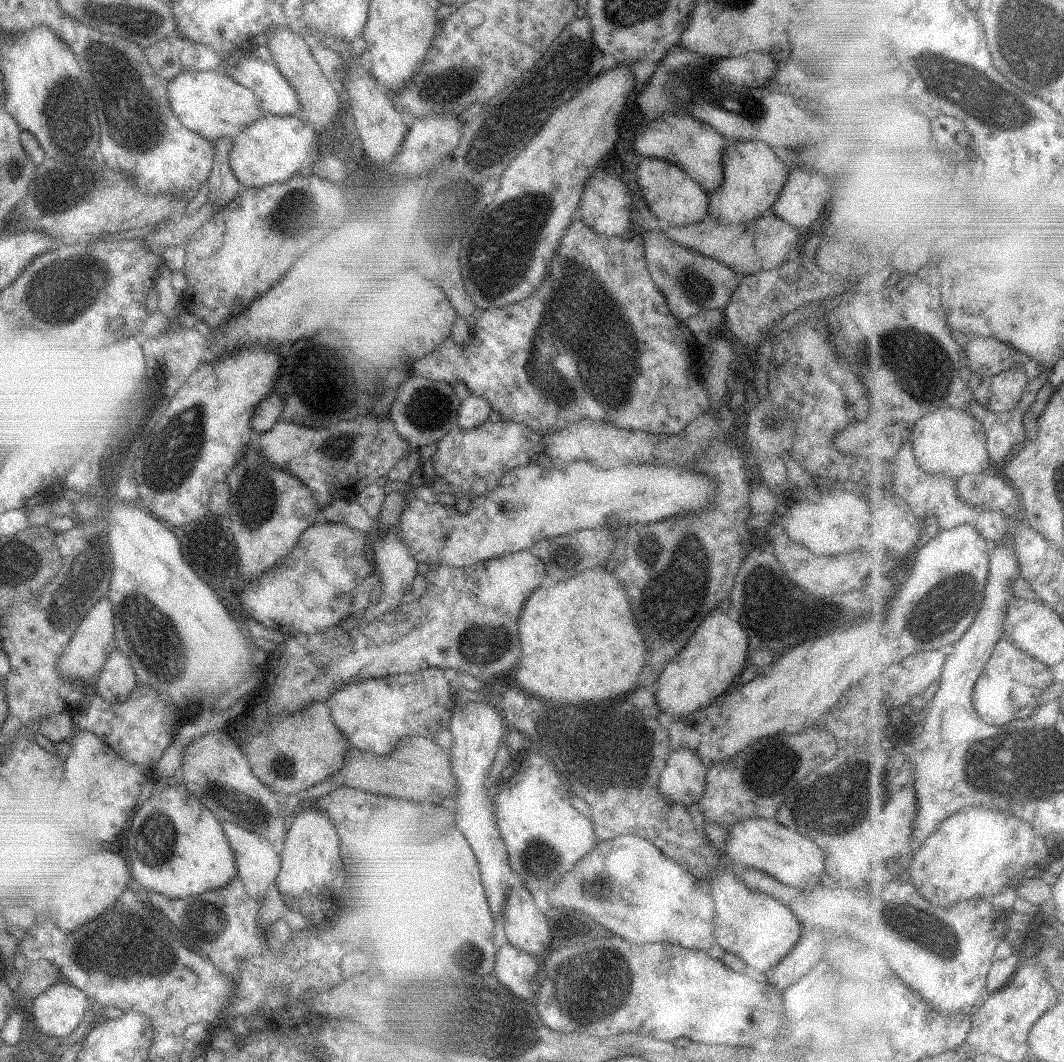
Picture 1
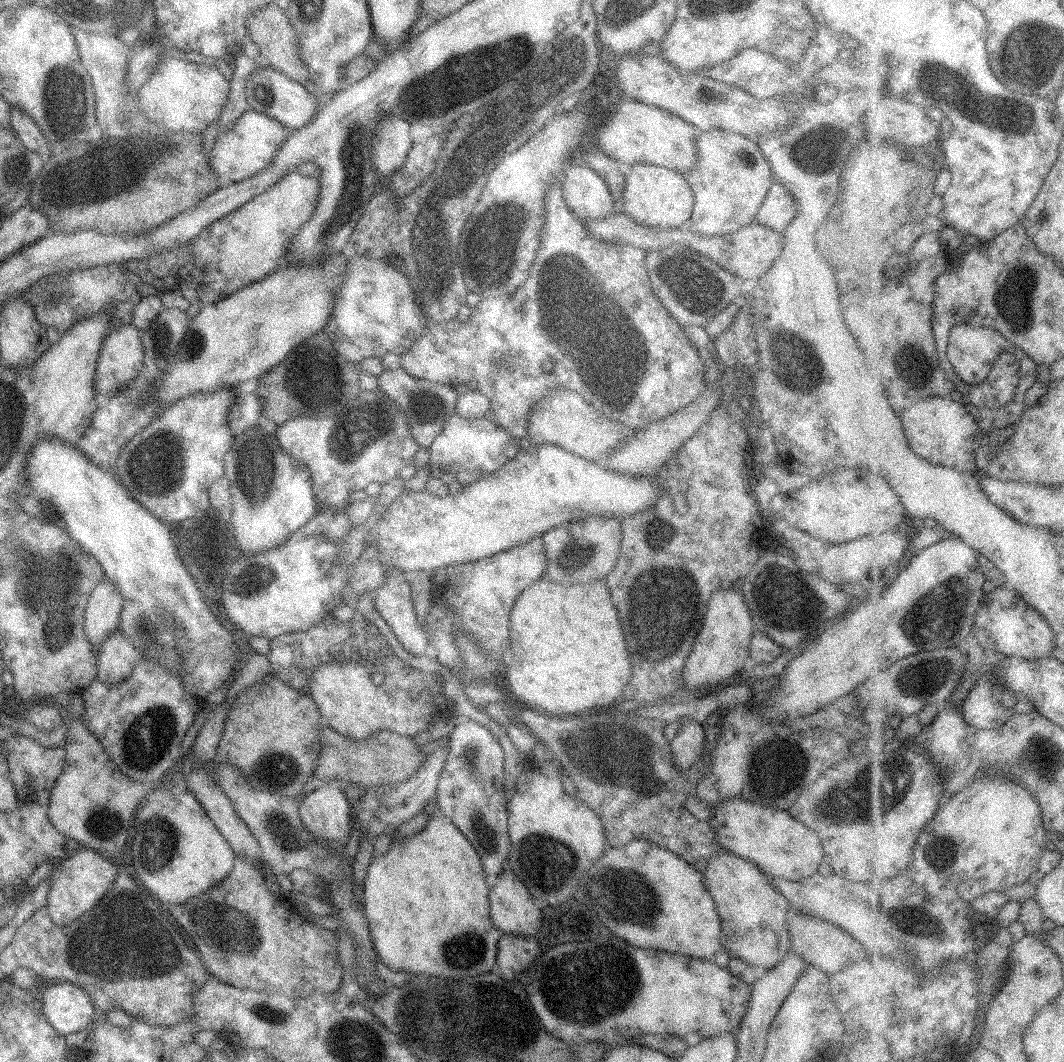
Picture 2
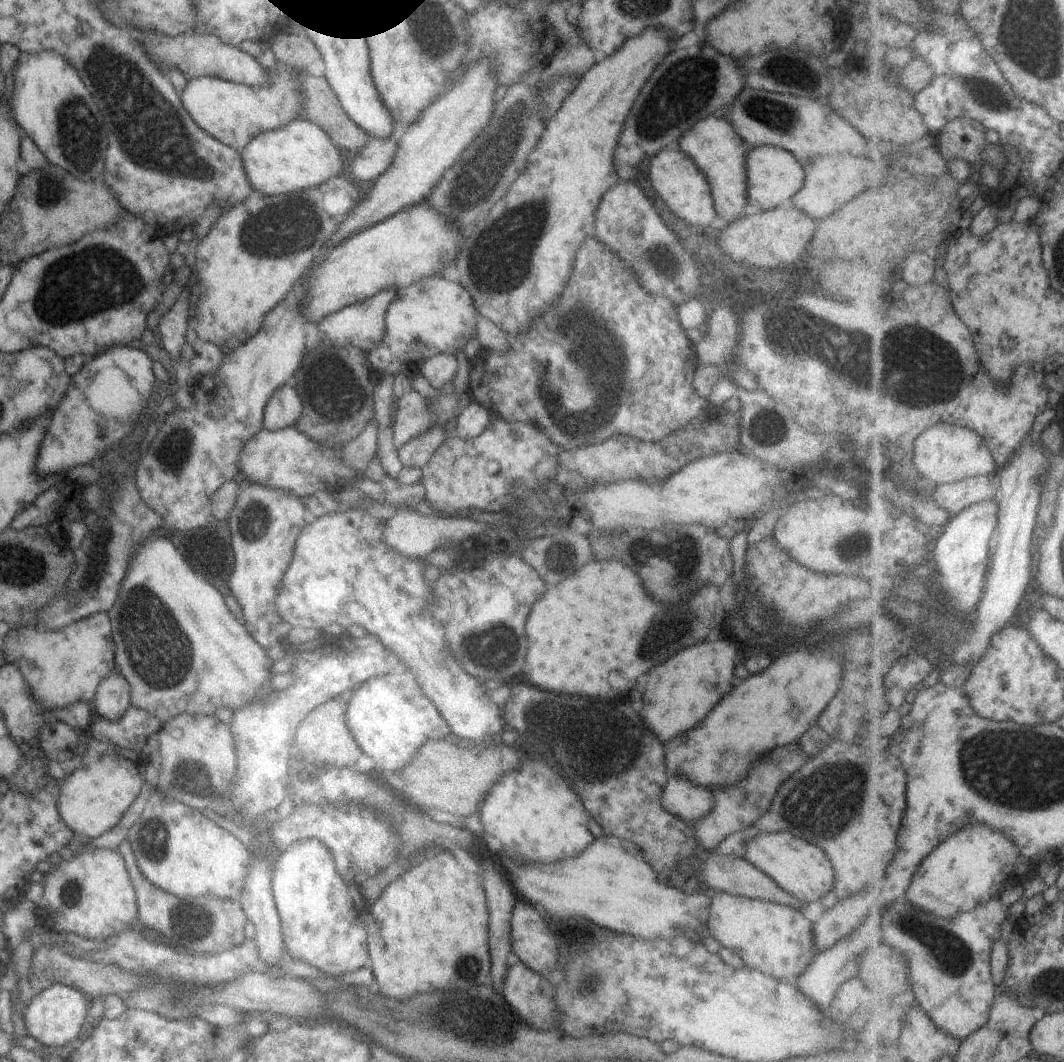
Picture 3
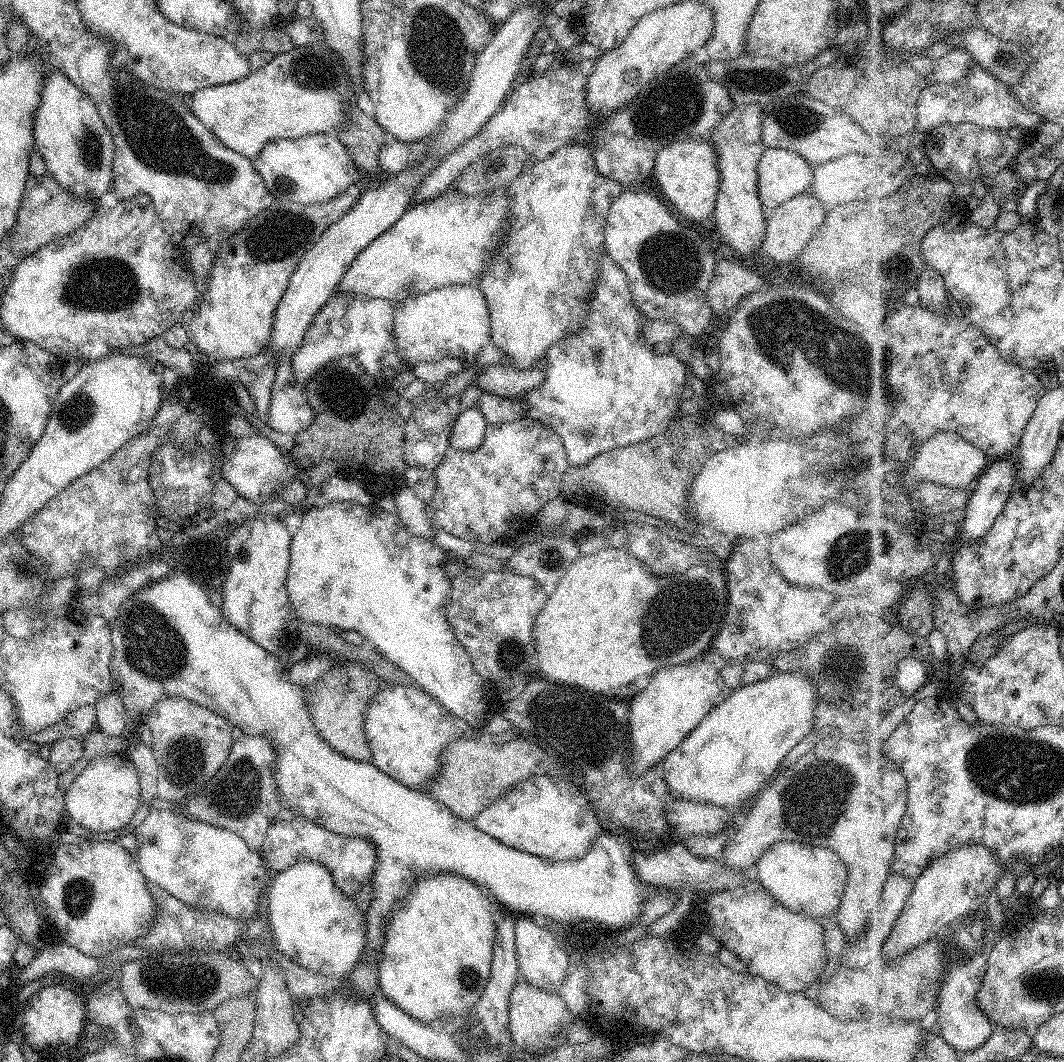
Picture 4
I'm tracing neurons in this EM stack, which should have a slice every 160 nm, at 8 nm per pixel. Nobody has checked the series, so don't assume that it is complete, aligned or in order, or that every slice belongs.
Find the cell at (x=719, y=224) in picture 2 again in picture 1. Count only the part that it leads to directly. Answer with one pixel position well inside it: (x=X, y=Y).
(x=754, y=177)

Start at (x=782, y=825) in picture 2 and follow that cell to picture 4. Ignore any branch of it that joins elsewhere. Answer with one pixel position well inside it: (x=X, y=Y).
(x=809, y=880)

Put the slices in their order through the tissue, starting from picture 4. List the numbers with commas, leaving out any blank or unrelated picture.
4, 3, 1, 2

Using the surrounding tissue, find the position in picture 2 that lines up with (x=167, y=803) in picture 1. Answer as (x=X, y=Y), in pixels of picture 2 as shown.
(x=167, y=803)

